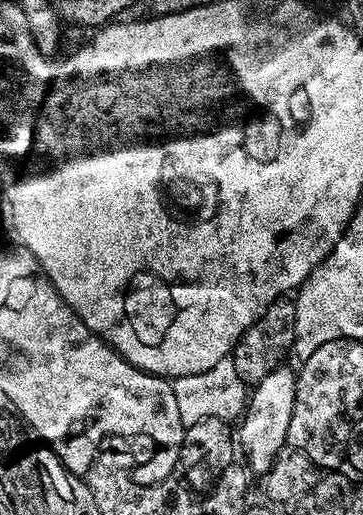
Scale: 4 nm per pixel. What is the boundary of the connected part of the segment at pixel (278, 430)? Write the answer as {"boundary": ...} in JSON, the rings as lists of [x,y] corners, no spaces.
{"boundary":[[[286,368],[272,370],[268,375],[264,375],[259,385],[253,386],[240,418],[242,426],[239,429],[237,426],[236,429],[237,444],[241,452],[242,449],[246,452],[245,464],[254,475],[266,473],[272,467],[278,452],[287,448],[288,423],[292,419],[292,403],[296,403],[296,373],[293,368]]]}

